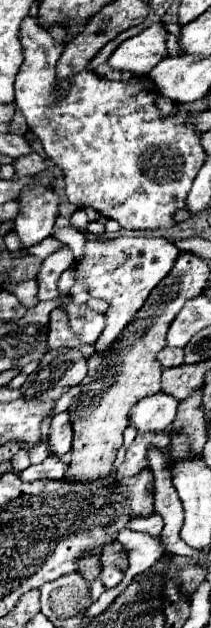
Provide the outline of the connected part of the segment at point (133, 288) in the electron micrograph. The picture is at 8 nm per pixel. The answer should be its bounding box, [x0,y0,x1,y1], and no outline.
[76,237,180,351]

